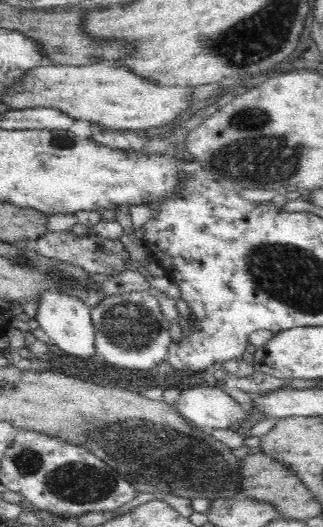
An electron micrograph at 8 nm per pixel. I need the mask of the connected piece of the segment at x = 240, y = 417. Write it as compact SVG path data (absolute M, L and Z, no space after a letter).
M216 386L187 389L180 393L177 404L183 417L203 429L227 429L251 417L233 396Z

